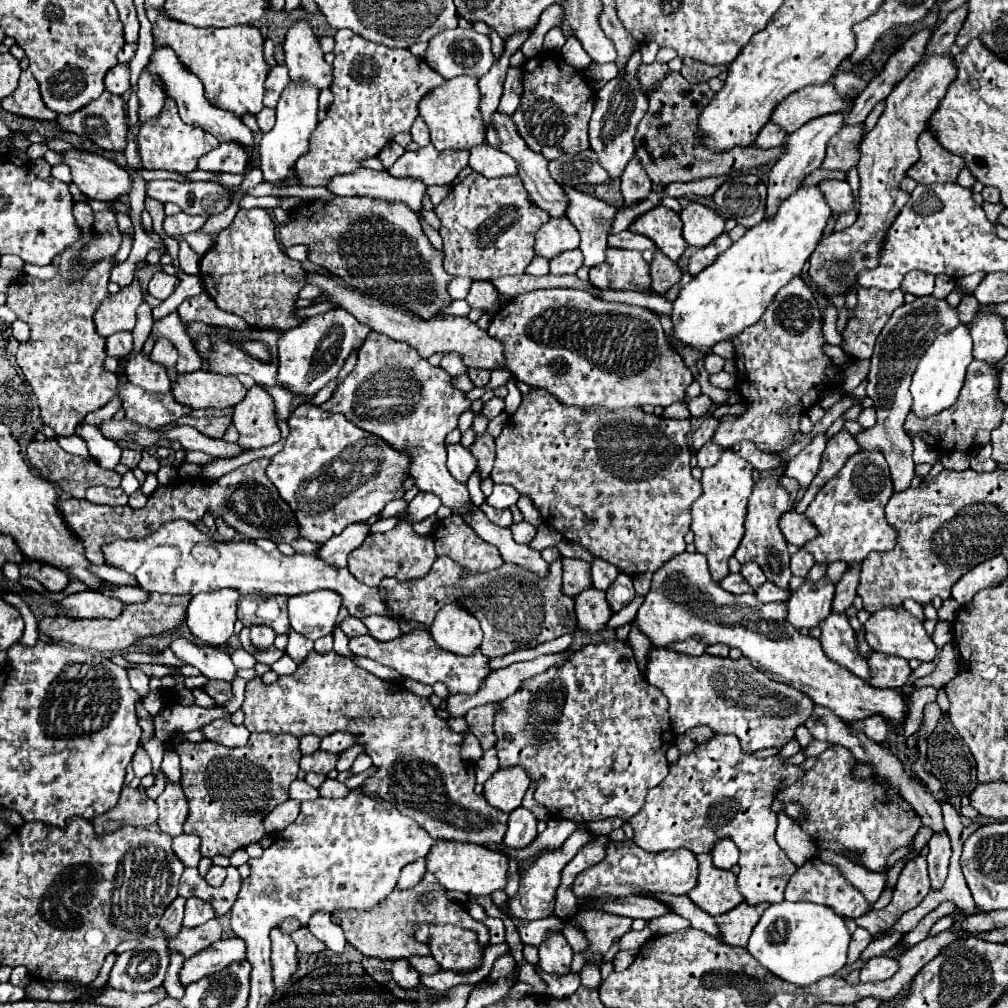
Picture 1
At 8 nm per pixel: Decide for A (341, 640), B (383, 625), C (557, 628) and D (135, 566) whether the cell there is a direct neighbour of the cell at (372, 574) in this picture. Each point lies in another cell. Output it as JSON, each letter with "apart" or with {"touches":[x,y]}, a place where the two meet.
{"A":"apart","B":"apart","C":{"touches":[408,579]},"D":{"touches":[359,579]}}

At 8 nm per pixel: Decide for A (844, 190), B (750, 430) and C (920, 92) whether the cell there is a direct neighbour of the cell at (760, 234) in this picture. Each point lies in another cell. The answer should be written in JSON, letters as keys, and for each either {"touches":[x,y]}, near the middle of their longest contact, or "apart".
{"A":{"touches":[825,198]},"B":{"touches":[765,308]},"C":{"touches":[815,248]}}

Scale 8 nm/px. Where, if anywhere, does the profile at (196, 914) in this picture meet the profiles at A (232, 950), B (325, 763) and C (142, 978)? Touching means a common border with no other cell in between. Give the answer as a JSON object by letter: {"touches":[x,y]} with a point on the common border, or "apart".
{"A":"apart","B":"apart","C":"apart"}

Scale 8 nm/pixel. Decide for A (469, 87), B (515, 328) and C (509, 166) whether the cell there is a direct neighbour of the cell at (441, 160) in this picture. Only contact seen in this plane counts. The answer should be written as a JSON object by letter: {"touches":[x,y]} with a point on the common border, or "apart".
{"A":{"touches":[447,149]},"B":"apart","C":{"touches":[468,157]}}

